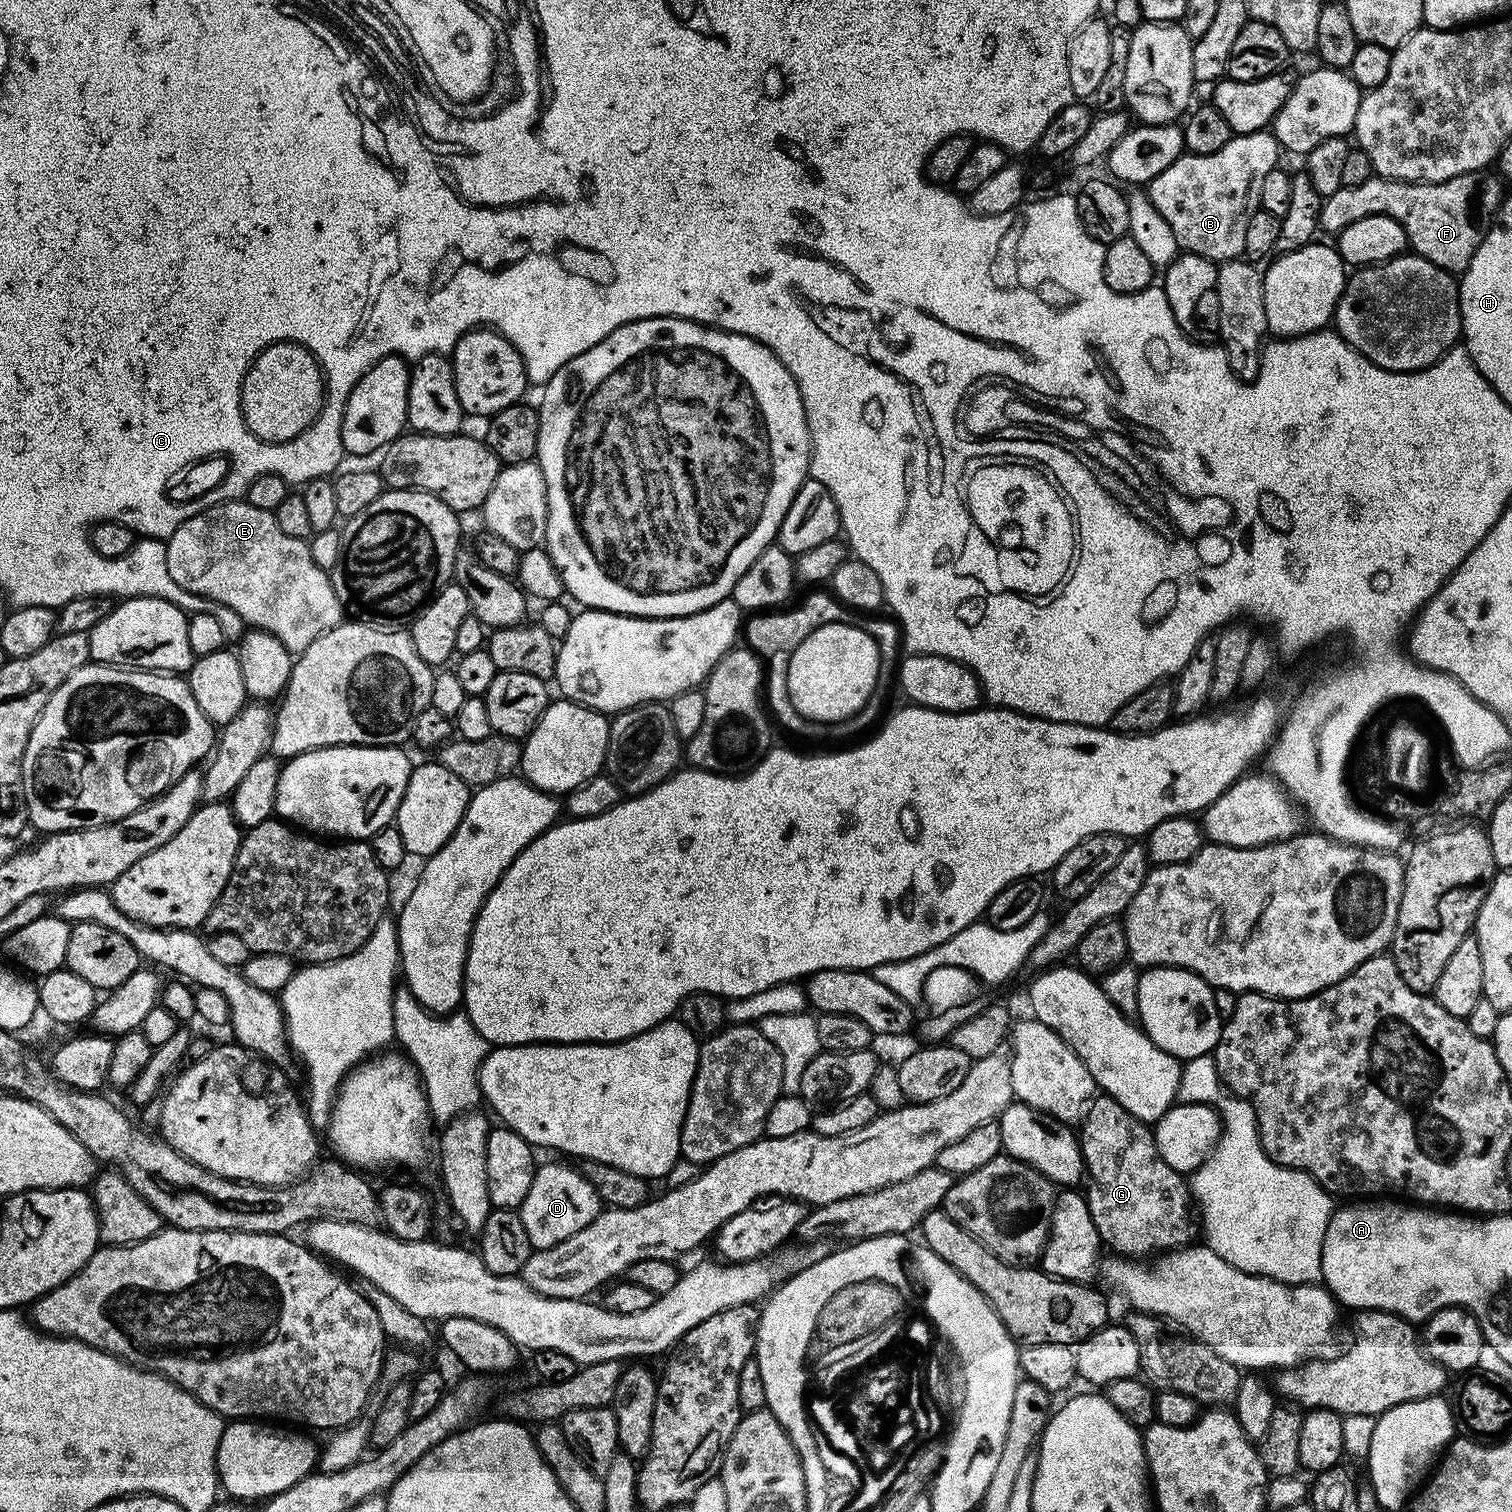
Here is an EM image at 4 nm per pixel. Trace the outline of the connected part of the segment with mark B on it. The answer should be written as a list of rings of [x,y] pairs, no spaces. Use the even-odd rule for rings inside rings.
[[[1271,131],[1245,136],[1233,135],[1232,140],[1214,154],[1179,156],[1174,166],[1166,166],[1166,170],[1162,170],[1158,178],[1148,183],[1146,191],[1158,214],[1162,214],[1162,218],[1166,218],[1170,225],[1170,230],[1174,230],[1174,238],[1178,238],[1183,251],[1193,252],[1213,262],[1235,260],[1244,256],[1246,226],[1250,223],[1250,218],[1254,218],[1254,214],[1261,211],[1262,182],[1266,174],[1270,174],[1270,170],[1278,167],[1279,160],[1276,159],[1279,156],[1282,156],[1282,149]]]

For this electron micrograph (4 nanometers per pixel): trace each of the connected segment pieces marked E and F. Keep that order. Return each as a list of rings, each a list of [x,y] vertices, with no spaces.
[[[244,498],[226,500],[194,514],[194,518],[186,518],[166,541],[166,566],[170,566],[170,578],[174,578],[182,590],[230,606],[230,610],[242,614],[245,625],[274,634],[274,638],[293,654],[304,652],[314,638],[339,626],[346,616],[344,605],[336,597],[331,575],[314,562],[308,540],[282,534],[273,513],[250,506]]]
[[[1481,170],[1467,172],[1446,182],[1411,184],[1405,180],[1387,180],[1373,175],[1362,186],[1346,186],[1323,197],[1320,205],[1320,228],[1329,234],[1340,232],[1350,222],[1370,214],[1386,214],[1406,230],[1413,253],[1453,274],[1463,274],[1470,266],[1470,258],[1492,229],[1492,222],[1506,195],[1499,175]]]

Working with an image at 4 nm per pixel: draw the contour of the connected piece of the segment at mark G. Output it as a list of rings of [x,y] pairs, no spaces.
[[[1103,1094],[1097,1095],[1089,1104],[1087,1113],[1079,1125],[1078,1139],[1080,1142],[1080,1151],[1084,1153],[1084,1166],[1086,1169],[1088,1192],[1086,1191],[1086,1199],[1090,1206],[1090,1218],[1094,1218],[1094,1226],[1098,1230],[1101,1241],[1105,1245],[1108,1244],[1113,1248],[1115,1255],[1120,1258],[1148,1258],[1151,1252],[1155,1254],[1164,1254],[1169,1250],[1182,1248],[1193,1243],[1192,1240],[1198,1236],[1198,1220],[1194,1215],[1194,1197],[1190,1191],[1190,1184],[1181,1173],[1174,1171],[1170,1166],[1166,1166],[1166,1162],[1162,1162],[1162,1154],[1158,1154],[1158,1146],[1156,1145],[1156,1133],[1149,1125],[1143,1124],[1138,1118],[1134,1118],[1134,1114],[1130,1114],[1130,1110],[1126,1110],[1126,1106],[1122,1106],[1112,1096]]]

